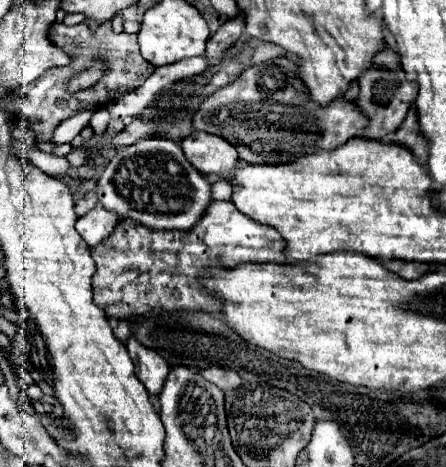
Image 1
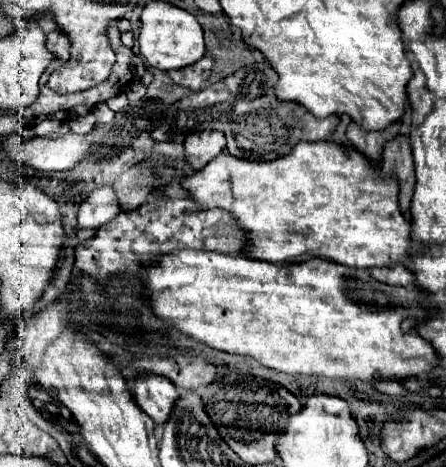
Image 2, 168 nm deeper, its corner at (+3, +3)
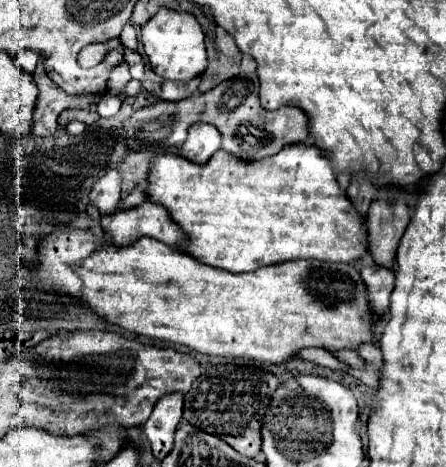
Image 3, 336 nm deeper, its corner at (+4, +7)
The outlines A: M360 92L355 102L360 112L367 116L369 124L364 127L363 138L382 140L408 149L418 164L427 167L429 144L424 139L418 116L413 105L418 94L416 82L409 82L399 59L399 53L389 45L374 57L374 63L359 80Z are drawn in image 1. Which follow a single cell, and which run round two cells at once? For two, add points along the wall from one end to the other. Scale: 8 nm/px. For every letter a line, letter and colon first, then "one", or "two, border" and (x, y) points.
A: two, border (412, 107), (405, 113), (405, 117), (399, 126), (394, 131), (386, 134), (382, 139)

